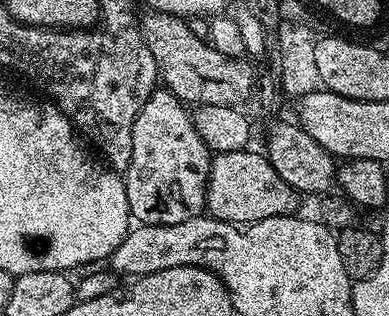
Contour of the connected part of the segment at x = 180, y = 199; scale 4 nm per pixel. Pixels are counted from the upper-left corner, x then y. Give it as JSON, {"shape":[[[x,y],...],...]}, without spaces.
{"shape":[[[156,90],[141,106],[133,122],[133,158],[125,173],[129,210],[139,224],[176,224],[204,215],[207,206],[207,179],[213,153],[197,134],[188,105],[166,90]]]}

